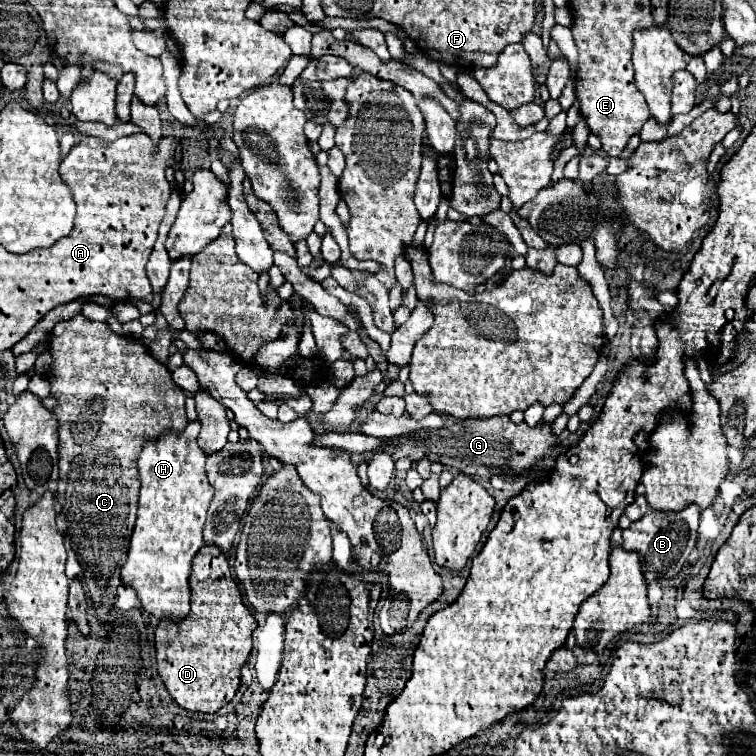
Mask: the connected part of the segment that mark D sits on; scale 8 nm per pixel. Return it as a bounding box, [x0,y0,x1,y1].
[156,546,256,712]

